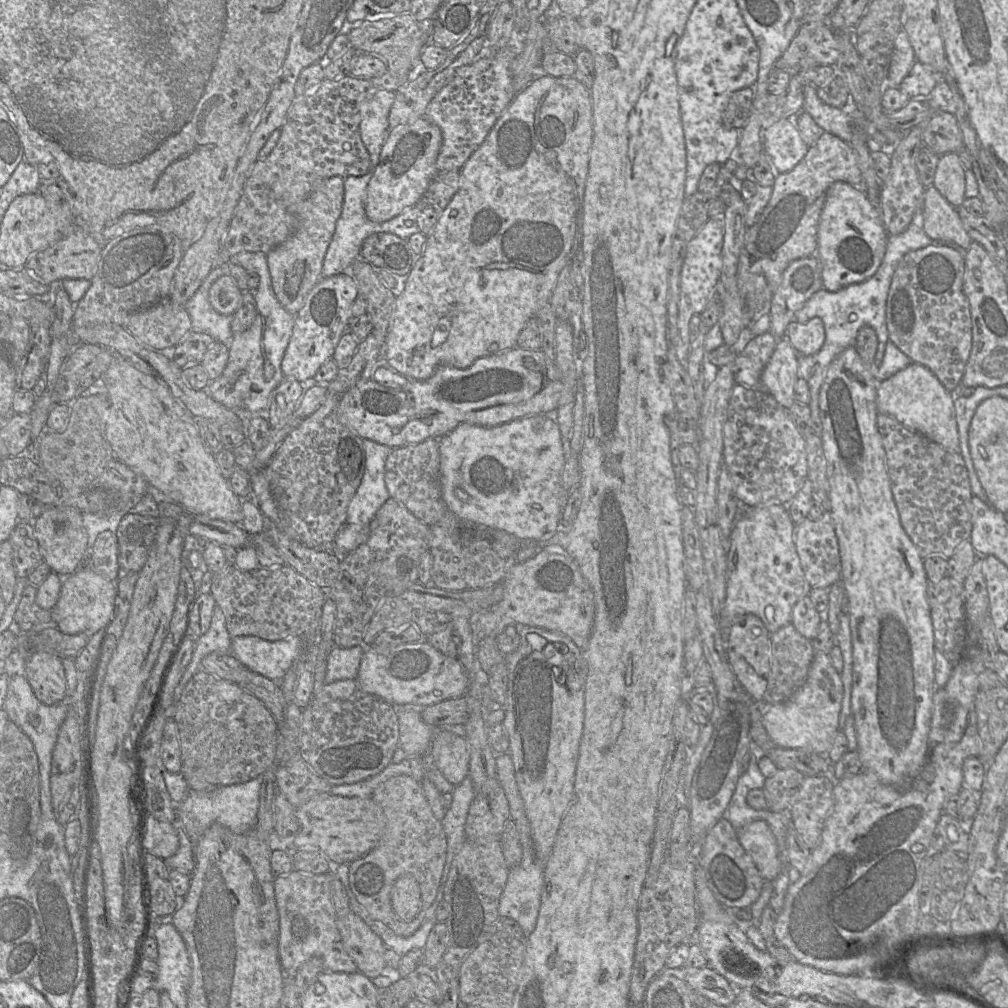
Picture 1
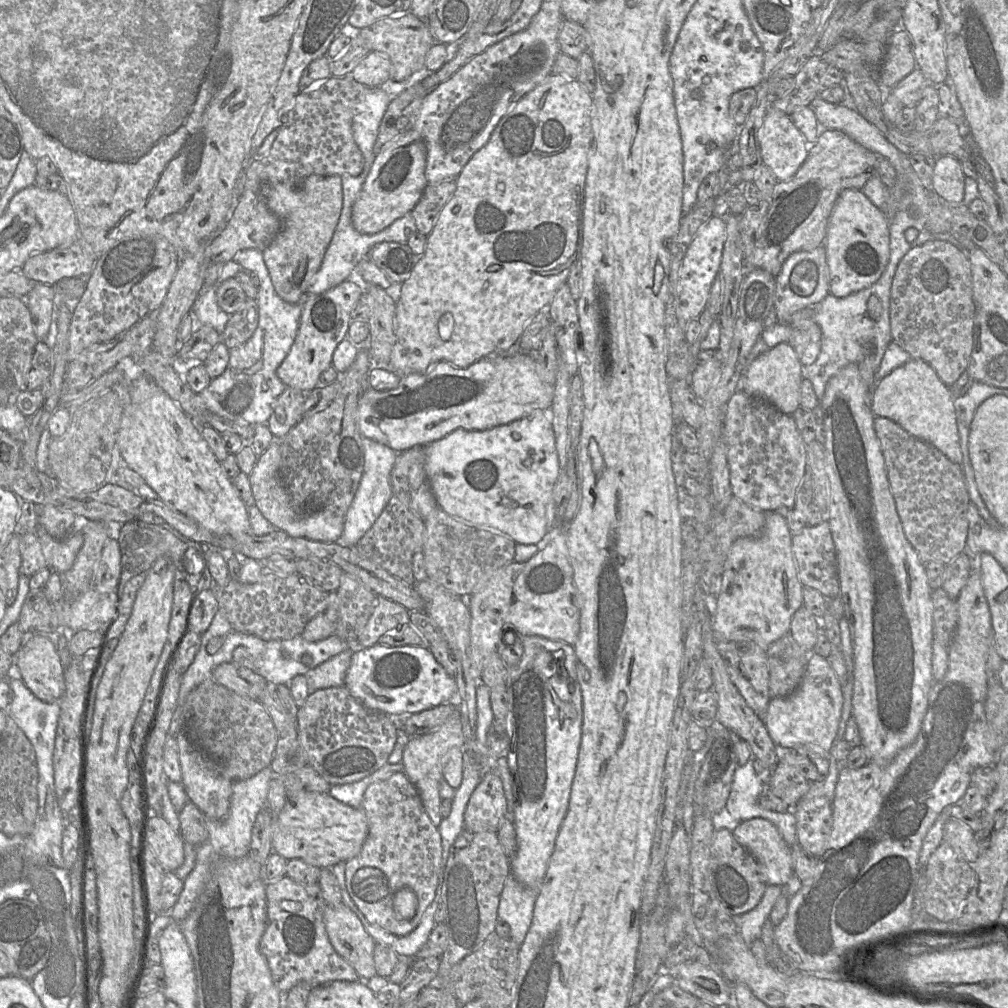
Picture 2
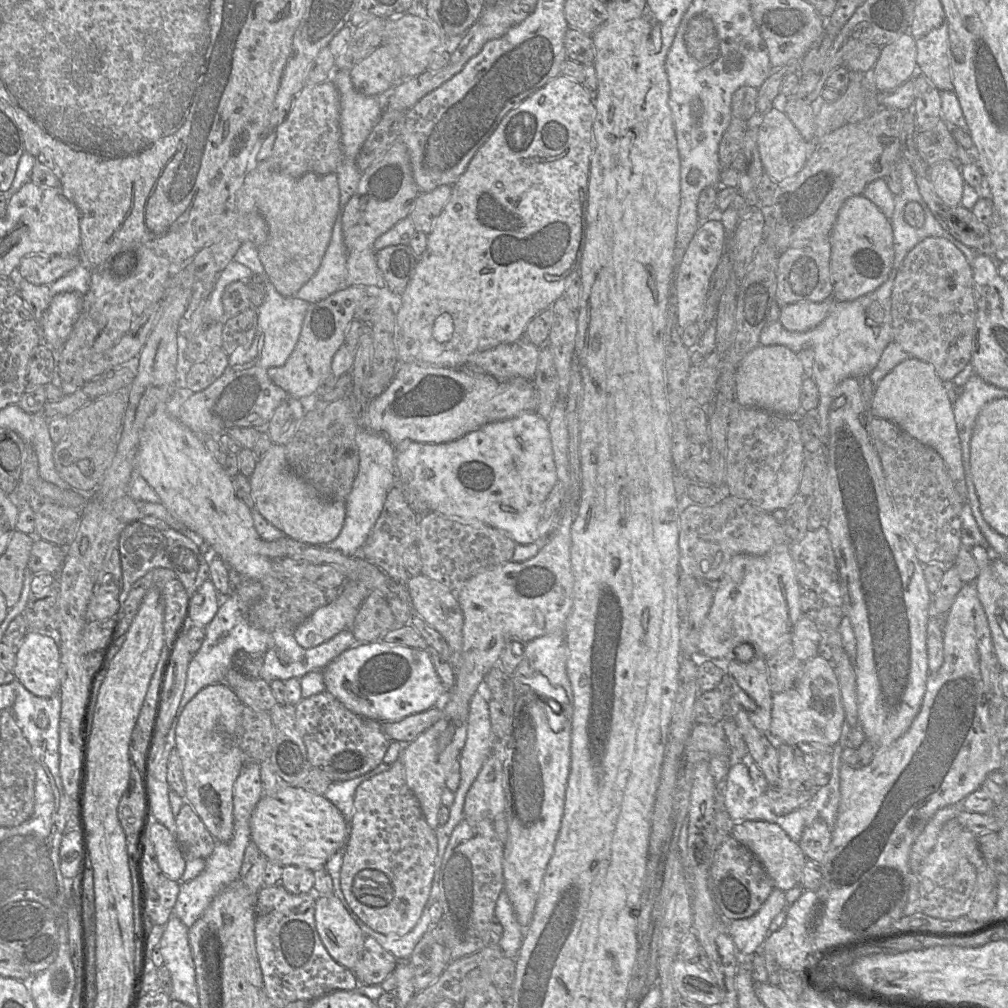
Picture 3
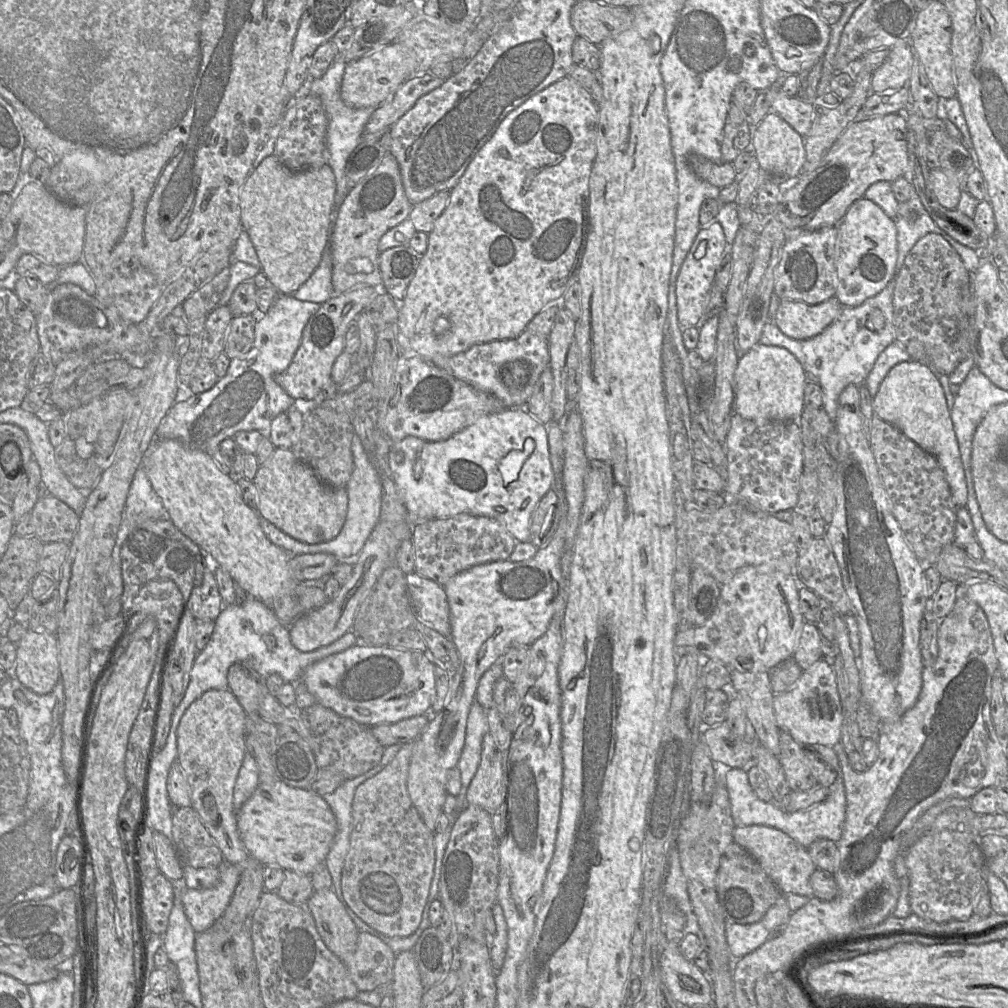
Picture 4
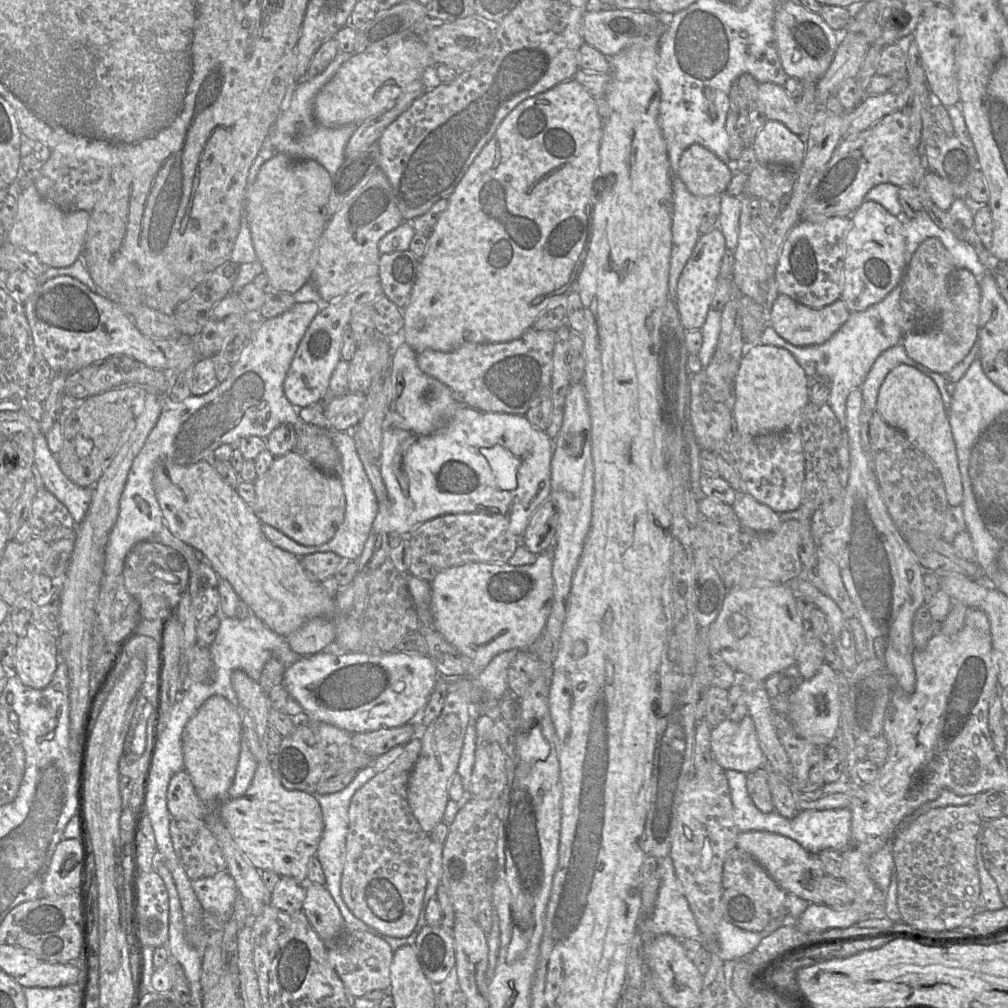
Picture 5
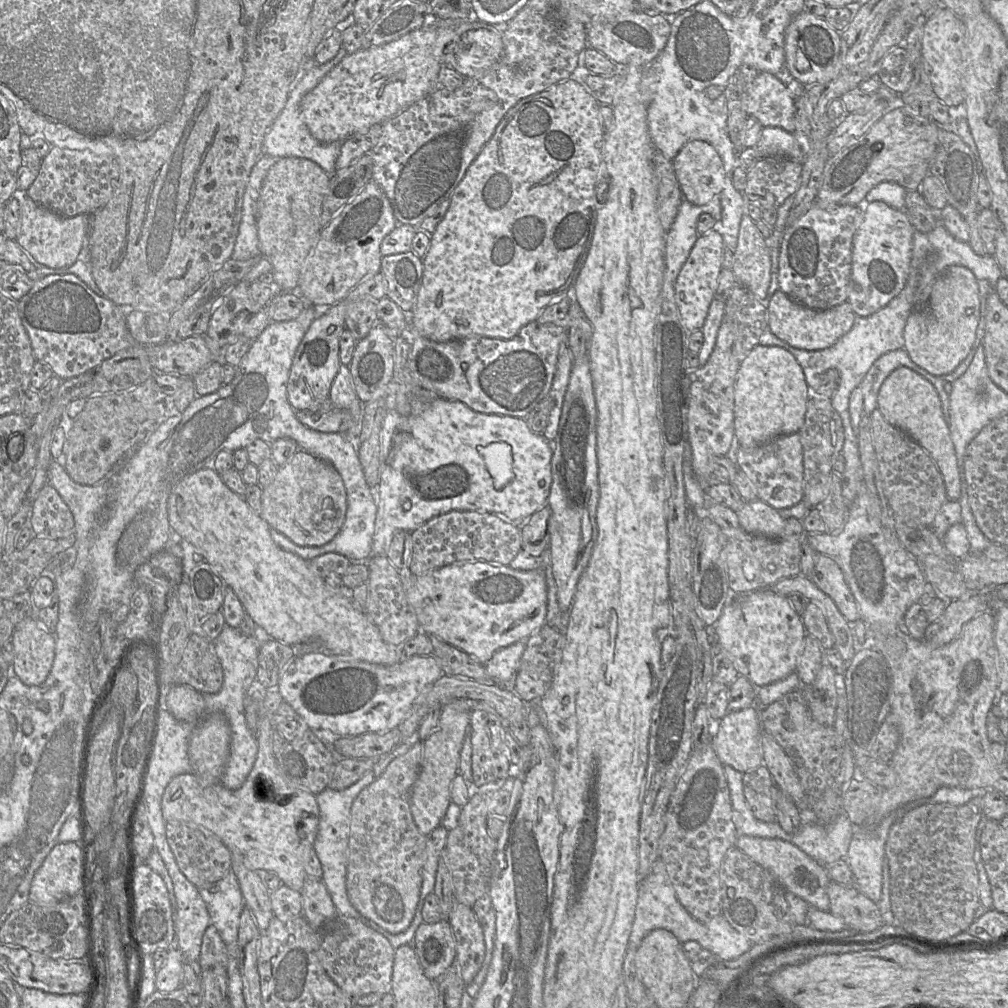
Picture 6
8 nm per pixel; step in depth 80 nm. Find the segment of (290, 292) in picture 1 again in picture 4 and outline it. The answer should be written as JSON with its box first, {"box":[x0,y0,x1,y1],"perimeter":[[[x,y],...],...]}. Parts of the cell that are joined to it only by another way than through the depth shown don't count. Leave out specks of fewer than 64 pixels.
{"box":[240,154,336,295],"perimeter":[[[273,154],[252,170],[240,191],[241,224],[250,239],[261,263],[261,271],[279,293],[292,295],[318,267],[323,251],[329,247],[330,214],[334,208],[336,180],[326,164],[316,169],[294,172]]]}

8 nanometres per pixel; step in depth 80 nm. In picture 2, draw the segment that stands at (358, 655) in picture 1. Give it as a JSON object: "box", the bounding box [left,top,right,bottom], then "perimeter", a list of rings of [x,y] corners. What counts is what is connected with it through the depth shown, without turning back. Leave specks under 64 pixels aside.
{"box":[305,648,354,694],"perimeter":[[[354,648],[346,649],[315,668],[309,669],[305,674],[309,694],[319,689],[344,685],[353,652]]]}

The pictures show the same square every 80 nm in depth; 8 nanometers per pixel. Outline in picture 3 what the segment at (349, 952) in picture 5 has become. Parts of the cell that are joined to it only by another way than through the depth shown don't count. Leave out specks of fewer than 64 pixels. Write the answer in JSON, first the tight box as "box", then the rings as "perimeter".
{"box":[353,936,398,984],"perimeter":[[[365,936],[364,947],[353,973],[358,983],[381,984],[397,966],[398,960],[373,937]]]}

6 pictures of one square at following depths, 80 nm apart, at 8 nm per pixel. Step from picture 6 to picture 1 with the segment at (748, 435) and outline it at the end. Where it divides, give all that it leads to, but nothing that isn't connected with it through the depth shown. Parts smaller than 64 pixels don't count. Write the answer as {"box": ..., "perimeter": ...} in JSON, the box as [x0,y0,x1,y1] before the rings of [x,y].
{"box":[761,339,798,410],"perimeter":[[[778,339],[761,374],[762,386],[780,406],[788,410],[795,402],[794,386],[797,379],[798,353],[787,339]]]}

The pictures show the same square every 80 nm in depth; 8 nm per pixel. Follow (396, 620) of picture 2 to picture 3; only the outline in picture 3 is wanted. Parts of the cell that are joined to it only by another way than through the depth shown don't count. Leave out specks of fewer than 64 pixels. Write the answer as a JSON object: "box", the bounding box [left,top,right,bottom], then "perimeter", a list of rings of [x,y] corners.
{"box":[352,592,394,643],"perimeter":[[[370,592],[362,603],[352,626],[352,632],[357,643],[380,641],[383,635],[394,629],[394,615],[388,602],[380,592]]]}

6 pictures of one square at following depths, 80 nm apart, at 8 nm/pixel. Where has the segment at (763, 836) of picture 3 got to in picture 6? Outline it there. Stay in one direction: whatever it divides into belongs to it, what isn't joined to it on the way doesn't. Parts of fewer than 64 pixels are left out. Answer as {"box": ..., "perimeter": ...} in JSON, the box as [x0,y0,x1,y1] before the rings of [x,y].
{"box":[735,836,831,911],"perimeter":[[[738,836],[735,847],[768,870],[785,891],[802,898],[813,909],[830,911],[828,887],[831,879],[825,866],[813,860],[796,845],[777,838]]]}

